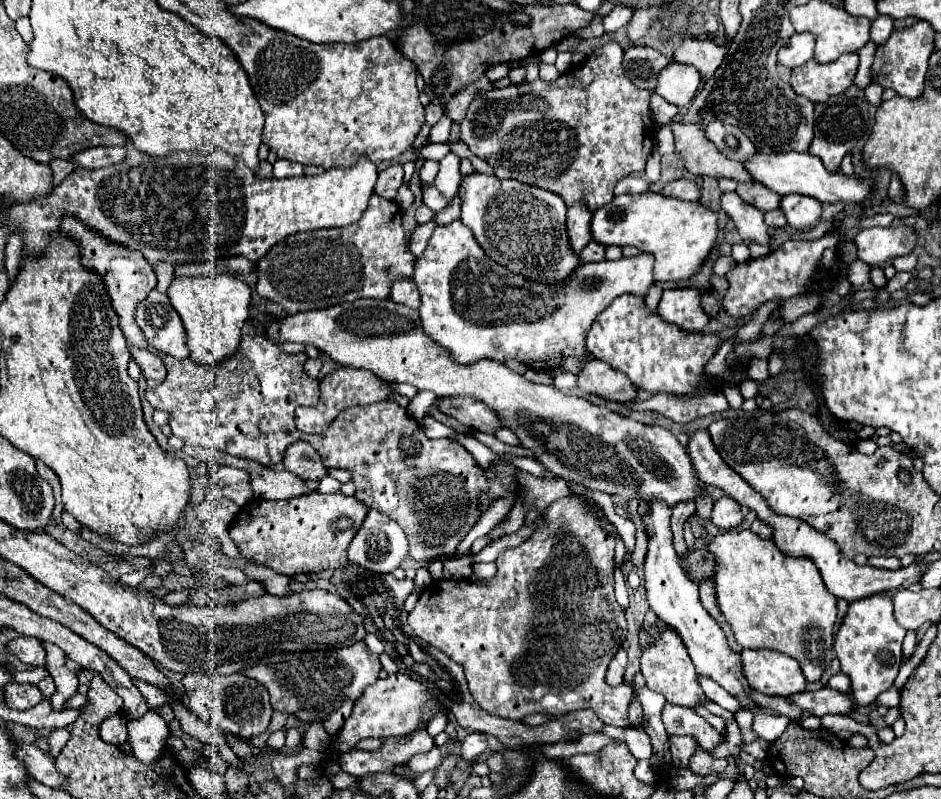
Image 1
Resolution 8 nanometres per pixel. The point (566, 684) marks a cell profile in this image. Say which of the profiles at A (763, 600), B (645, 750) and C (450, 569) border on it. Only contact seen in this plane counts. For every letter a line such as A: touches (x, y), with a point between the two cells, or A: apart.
A: apart
B: touches (616, 726)
C: touches (457, 579)

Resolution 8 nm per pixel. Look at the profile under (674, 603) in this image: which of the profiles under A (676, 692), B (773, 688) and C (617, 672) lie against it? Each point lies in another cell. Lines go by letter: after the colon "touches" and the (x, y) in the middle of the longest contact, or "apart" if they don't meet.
A: touches (683, 645)
B: touches (742, 671)
C: apart

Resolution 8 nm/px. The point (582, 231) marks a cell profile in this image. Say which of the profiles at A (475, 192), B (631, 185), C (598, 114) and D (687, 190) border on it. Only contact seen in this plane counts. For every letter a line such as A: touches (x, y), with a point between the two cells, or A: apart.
A: touches (567, 234)
B: apart
C: touches (582, 204)
D: apart

